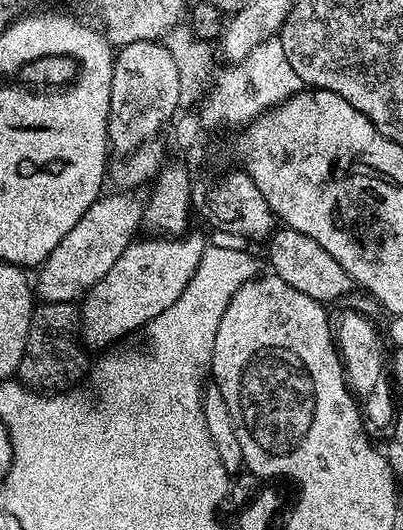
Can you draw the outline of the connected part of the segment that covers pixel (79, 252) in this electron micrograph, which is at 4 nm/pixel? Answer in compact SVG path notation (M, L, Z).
M130 192L99 196L92 206L88 206L84 218L80 218L80 222L76 222L76 226L72 226L64 238L60 238L60 246L56 246L56 250L52 250L52 254L48 254L48 258L37 269L37 299L48 304L81 301L90 288L96 286L96 282L100 282L108 270L112 270L116 258L120 258L128 245L134 243L139 235L138 223L143 223L143 220L143 197L141 200Z

